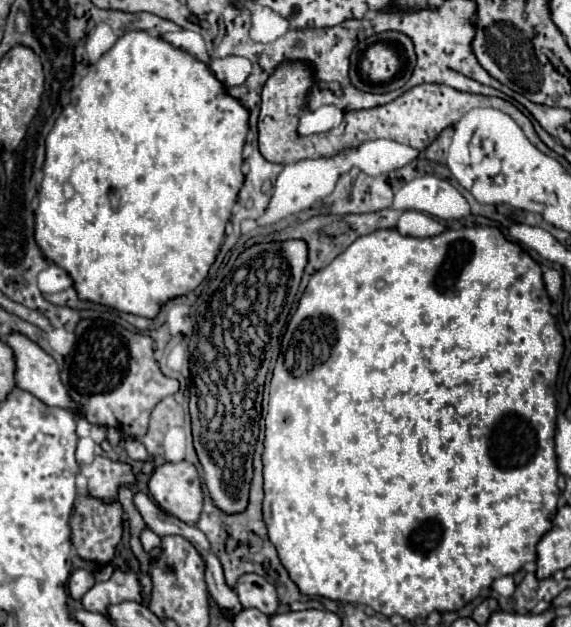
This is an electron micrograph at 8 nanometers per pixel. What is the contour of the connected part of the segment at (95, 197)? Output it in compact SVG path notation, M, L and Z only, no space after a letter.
M125 32L115 46L105 52L97 64L89 66L87 76L71 90L71 102L63 108L53 130L47 136L47 154L43 166L43 182L39 190L39 208L35 212L35 242L43 256L63 268L73 278L73 288L81 300L103 304L119 312L129 312L143 318L155 318L161 306L187 292L193 292L207 276L211 264L217 258L223 244L225 224L231 216L231 208L237 200L237 192L243 186L243 144L249 130L249 112L235 98L231 98L223 84L217 82L213 72L193 58L191 54L171 46L161 38L153 38L147 32Z

